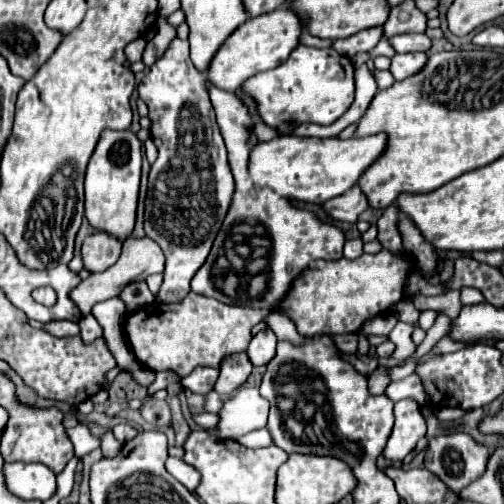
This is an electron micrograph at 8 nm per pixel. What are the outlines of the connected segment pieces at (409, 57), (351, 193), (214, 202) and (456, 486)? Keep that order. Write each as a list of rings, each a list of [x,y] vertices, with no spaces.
[[[405,53],[405,55],[395,55],[391,59],[391,75],[399,81],[399,79],[405,79],[417,71],[421,71],[421,67],[425,65],[427,61],[427,53]]]
[[[351,187],[345,195],[337,197],[337,199],[329,199],[323,205],[323,211],[337,219],[337,221],[347,221],[347,223],[355,223],[357,215],[363,213],[369,205],[365,195],[359,191],[359,187]]]
[[[175,37],[167,51],[151,65],[149,75],[145,75],[137,87],[139,97],[149,107],[149,117],[153,121],[151,139],[159,149],[159,157],[151,167],[149,173],[149,195],[145,201],[145,233],[153,241],[163,247],[165,253],[165,271],[163,271],[163,285],[157,293],[161,303],[179,303],[189,293],[189,281],[197,273],[197,269],[205,263],[213,239],[221,229],[221,223],[231,207],[235,181],[227,163],[227,149],[217,127],[215,111],[209,101],[209,89],[205,75],[193,67],[189,59],[189,43],[185,39]]]
[[[467,433],[443,435],[429,441],[429,447],[425,451],[425,469],[433,471],[433,475],[437,475],[449,489],[459,493],[469,483],[473,483],[473,479],[479,479],[485,473],[485,463],[489,461],[489,455],[491,451],[481,443],[475,443]]]

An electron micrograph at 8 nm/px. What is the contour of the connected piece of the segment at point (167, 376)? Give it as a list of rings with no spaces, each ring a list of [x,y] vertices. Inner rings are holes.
[[[173,371],[156,372],[155,381],[148,388],[148,396],[153,396],[157,391],[166,389],[171,383],[180,383],[181,378]]]

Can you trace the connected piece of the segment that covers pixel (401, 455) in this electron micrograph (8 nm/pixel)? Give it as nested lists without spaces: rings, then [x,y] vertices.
[[[403,399],[395,403],[395,427],[383,449],[387,461],[403,461],[425,435],[425,419],[419,411],[417,401]]]

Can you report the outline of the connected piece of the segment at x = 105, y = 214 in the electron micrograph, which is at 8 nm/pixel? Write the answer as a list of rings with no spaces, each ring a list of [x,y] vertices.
[[[105,131],[91,155],[85,177],[85,217],[91,227],[117,237],[121,243],[135,229],[141,177],[141,141],[131,131]]]

